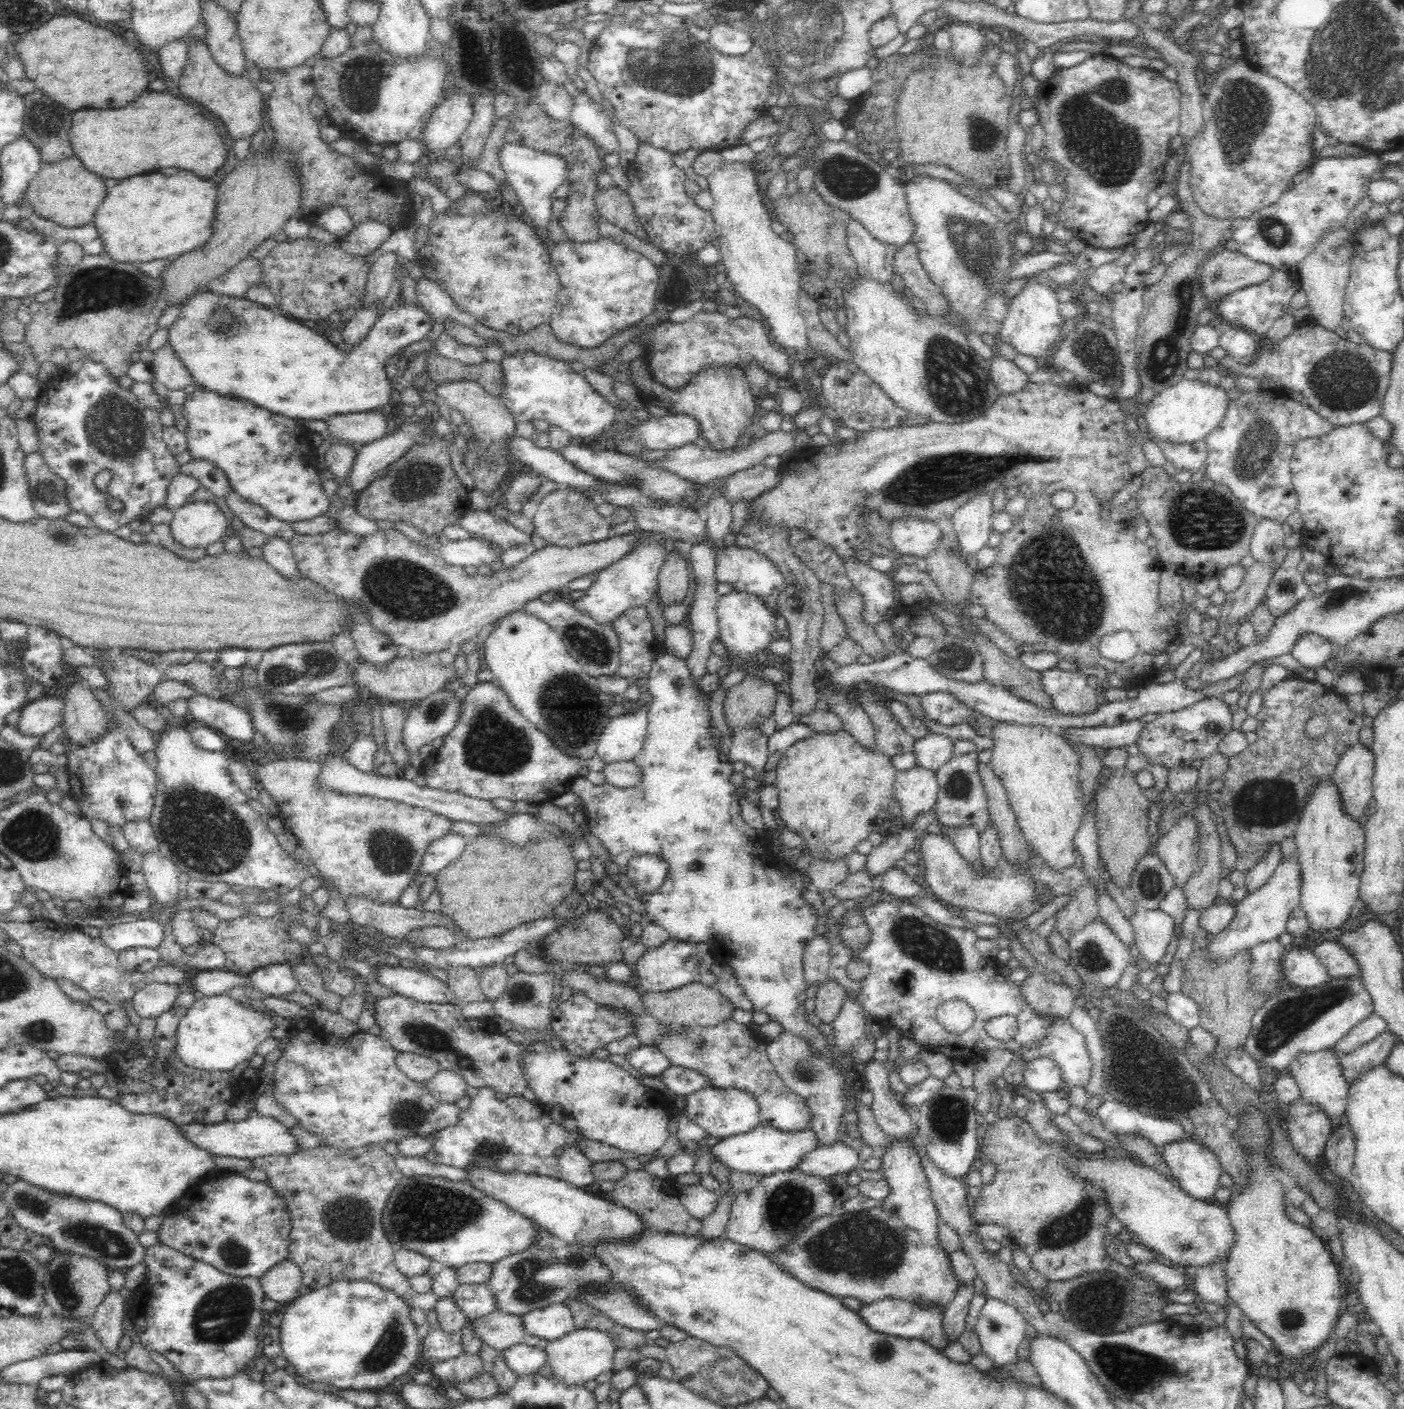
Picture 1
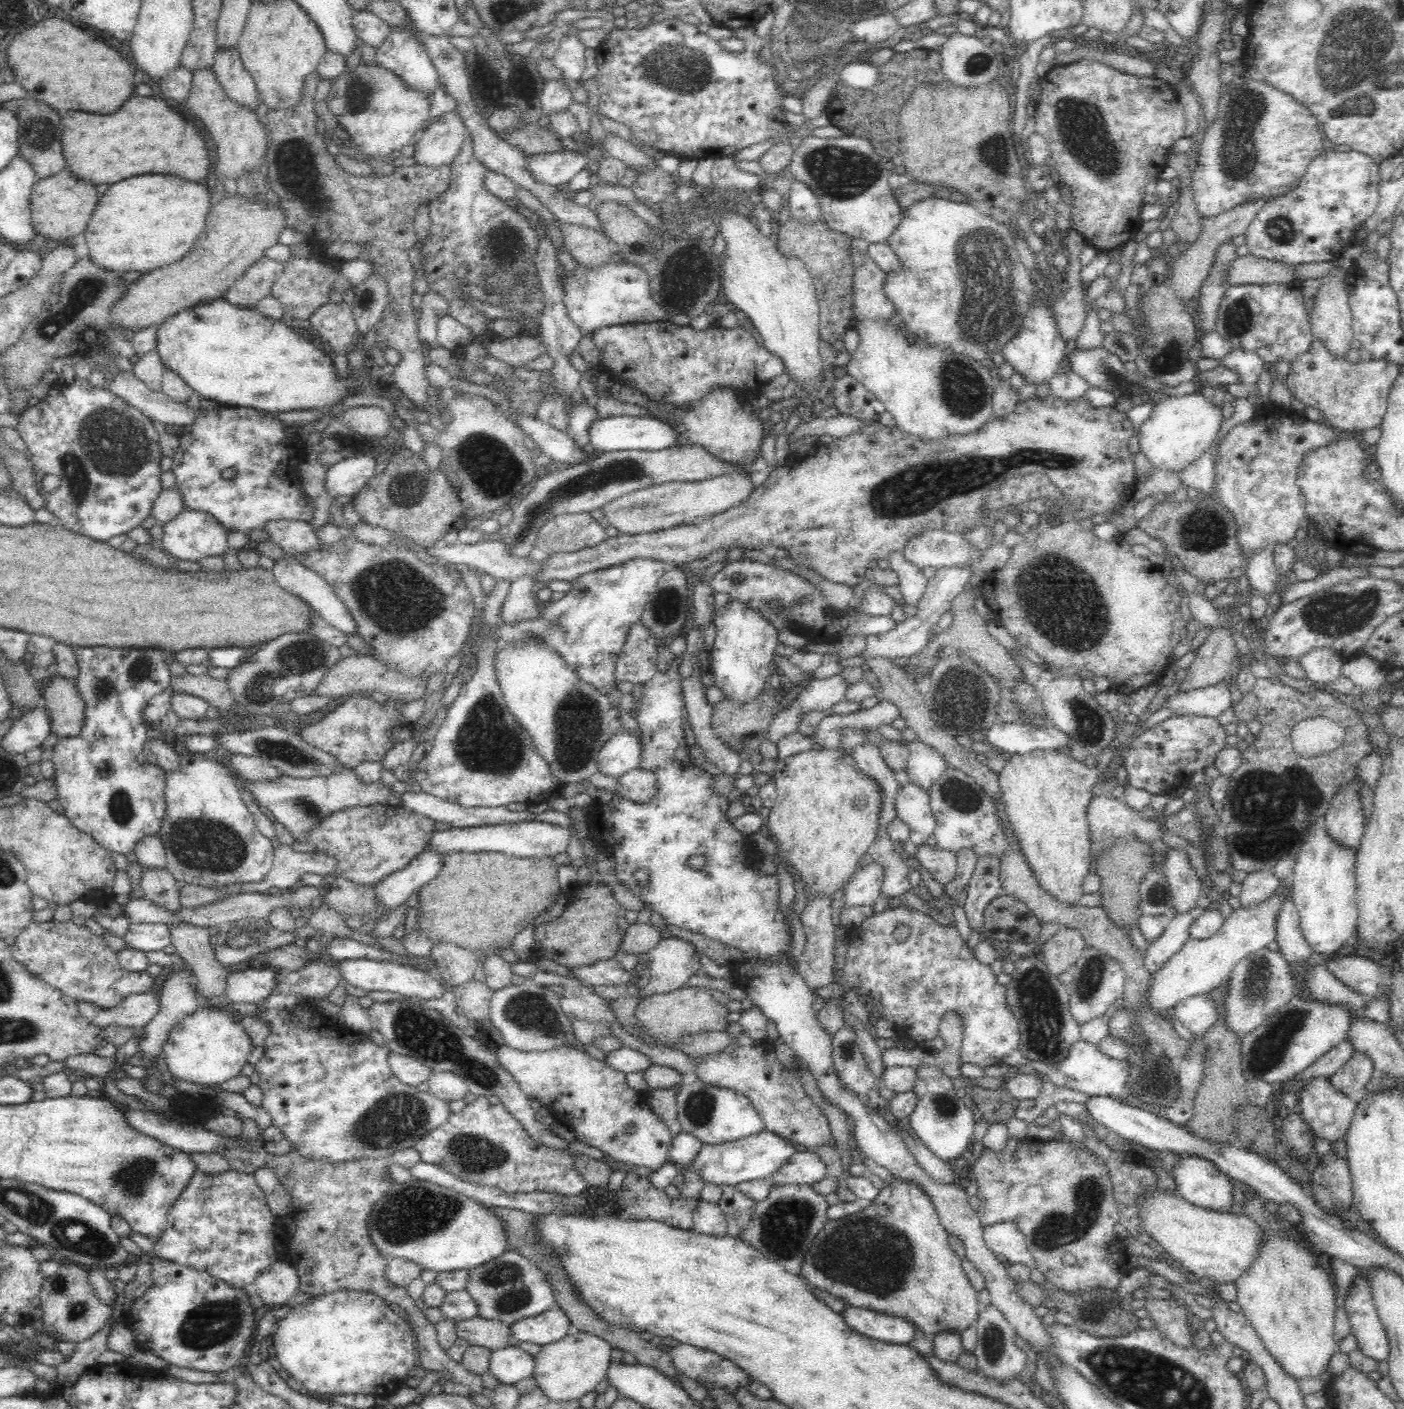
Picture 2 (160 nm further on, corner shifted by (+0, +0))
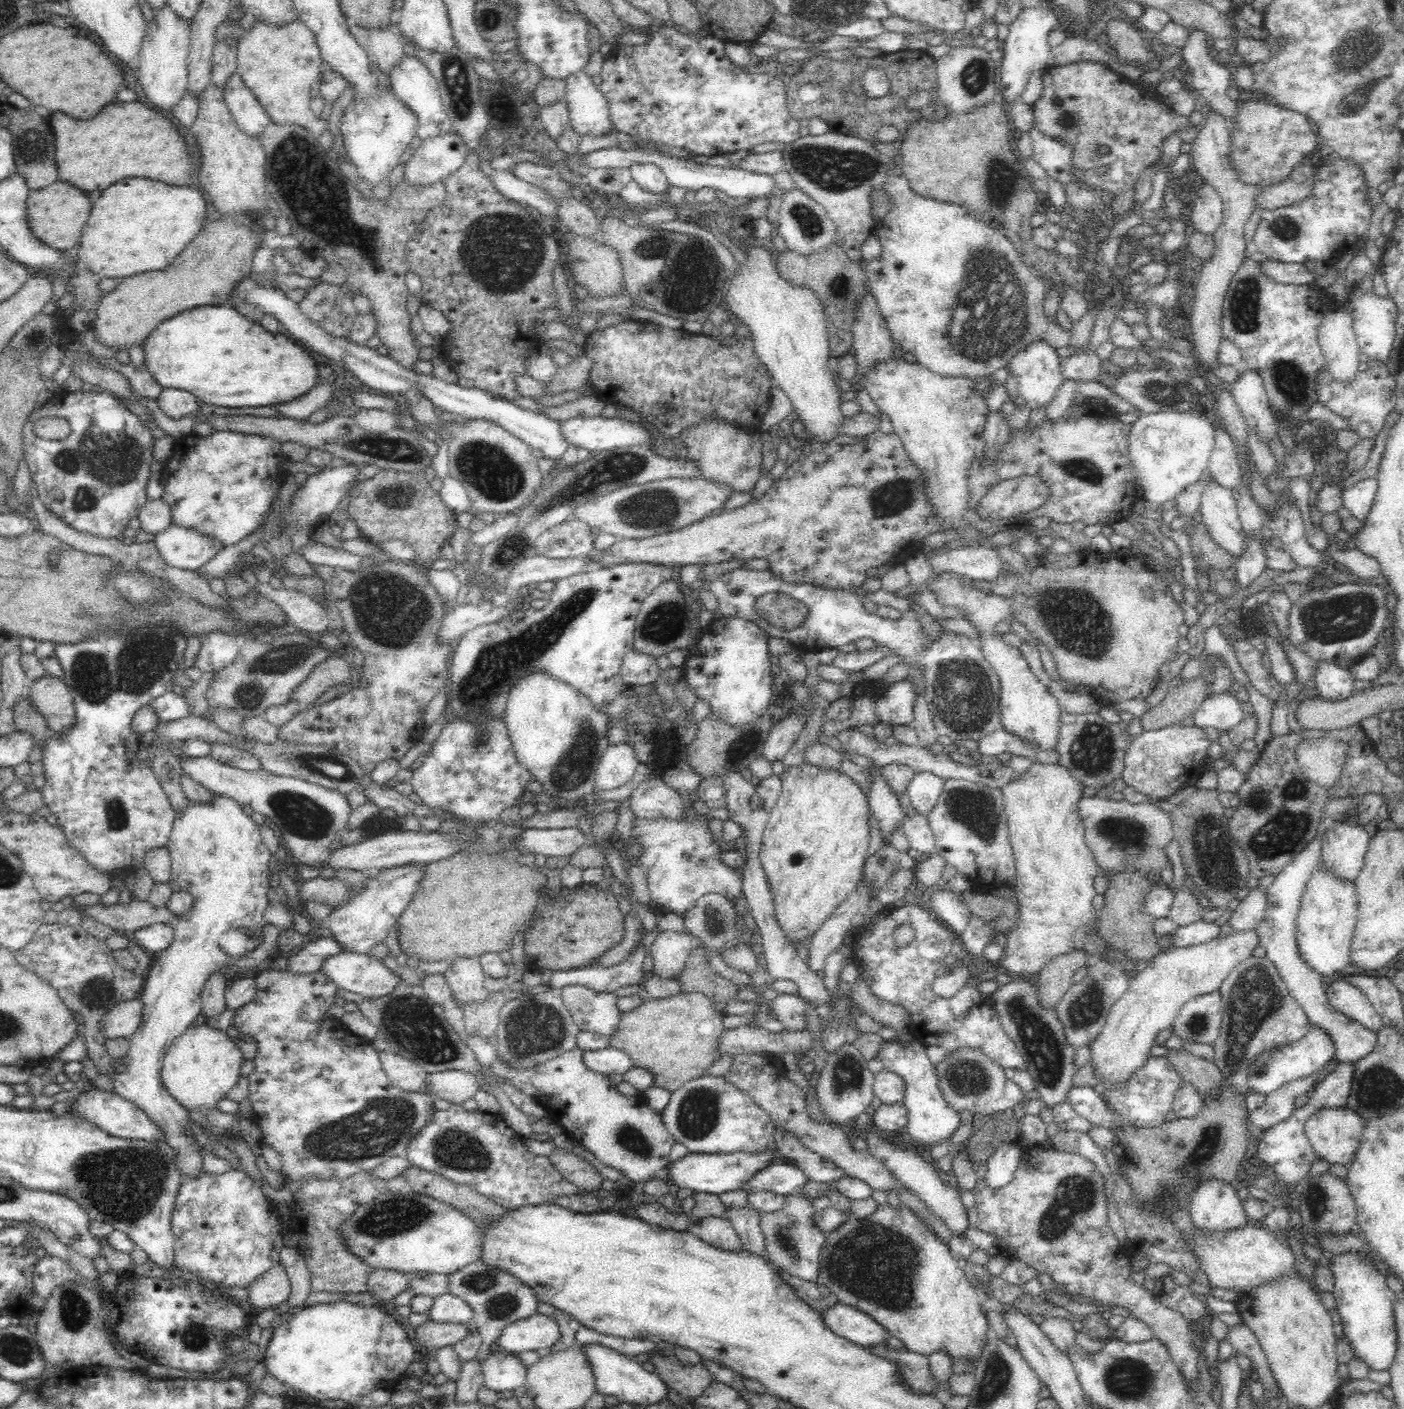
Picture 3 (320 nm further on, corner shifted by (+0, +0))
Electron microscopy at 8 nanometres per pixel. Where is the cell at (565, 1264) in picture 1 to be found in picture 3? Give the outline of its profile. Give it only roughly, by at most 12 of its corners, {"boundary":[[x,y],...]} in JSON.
{"boundary":[[478,1261],[446,1275],[482,1335],[477,1355],[538,1306],[518,1278]]}

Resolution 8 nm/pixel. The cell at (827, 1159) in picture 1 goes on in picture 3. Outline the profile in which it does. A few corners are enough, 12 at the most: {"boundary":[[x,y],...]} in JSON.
{"boundary":[[775,1161],[742,1182],[752,1191],[794,1195],[806,1174],[790,1162]]}

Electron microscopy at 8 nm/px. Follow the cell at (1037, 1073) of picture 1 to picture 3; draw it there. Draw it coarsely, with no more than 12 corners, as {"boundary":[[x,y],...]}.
{"boundary":[[962,1046],[934,1064],[961,1116],[1013,1109],[1024,1095],[1004,1068]]}

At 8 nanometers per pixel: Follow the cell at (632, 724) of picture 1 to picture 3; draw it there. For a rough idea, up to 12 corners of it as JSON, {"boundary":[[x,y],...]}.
{"boundary":[[628,743],[609,744],[592,794],[626,784],[639,764]]}

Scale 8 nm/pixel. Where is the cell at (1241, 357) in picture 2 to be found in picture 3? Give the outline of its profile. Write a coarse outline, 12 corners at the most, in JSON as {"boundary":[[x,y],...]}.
{"boundary":[[1243,367],[1232,390],[1248,429],[1281,441],[1262,378]]}

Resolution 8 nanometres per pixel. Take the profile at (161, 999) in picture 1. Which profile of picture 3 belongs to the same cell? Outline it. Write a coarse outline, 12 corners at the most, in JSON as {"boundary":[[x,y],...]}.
{"boundary":[[142,1000],[113,1006],[100,1021],[105,1039],[129,1039],[142,1022]]}

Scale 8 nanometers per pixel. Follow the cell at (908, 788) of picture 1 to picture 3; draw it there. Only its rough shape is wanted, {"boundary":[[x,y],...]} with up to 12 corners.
{"boundary":[[912,810],[901,823],[911,849],[935,852],[935,836],[926,817]]}

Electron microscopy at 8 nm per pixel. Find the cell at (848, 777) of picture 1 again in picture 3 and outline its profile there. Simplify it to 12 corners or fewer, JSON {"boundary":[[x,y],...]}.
{"boundary":[[785,769],[760,861],[774,919],[810,943],[860,884],[869,799]]}

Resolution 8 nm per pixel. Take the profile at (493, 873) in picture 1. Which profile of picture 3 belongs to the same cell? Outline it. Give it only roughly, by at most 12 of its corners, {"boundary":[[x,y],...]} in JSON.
{"boundary":[[454,854],[396,927],[423,962],[510,949],[542,869]]}

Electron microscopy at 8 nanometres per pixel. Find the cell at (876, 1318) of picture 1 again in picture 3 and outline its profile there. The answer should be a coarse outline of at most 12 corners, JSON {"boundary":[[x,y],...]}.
{"boundary":[[838,1303],[820,1313],[825,1328],[857,1346],[890,1335],[868,1314]]}

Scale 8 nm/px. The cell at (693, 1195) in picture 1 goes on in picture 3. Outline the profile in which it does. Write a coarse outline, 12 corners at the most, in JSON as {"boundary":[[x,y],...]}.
{"boundary":[[704,1217],[697,1236],[732,1252],[744,1250],[727,1218]]}

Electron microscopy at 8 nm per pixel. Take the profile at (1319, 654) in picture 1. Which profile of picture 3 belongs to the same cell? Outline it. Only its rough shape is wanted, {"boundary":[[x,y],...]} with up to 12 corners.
{"boundary":[[1320,662],[1315,696],[1346,700],[1358,690],[1351,671]]}

